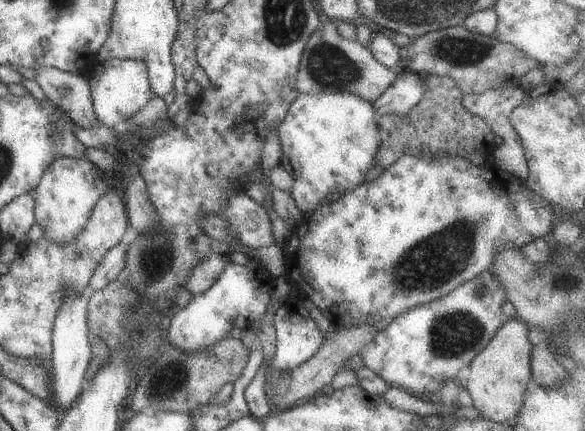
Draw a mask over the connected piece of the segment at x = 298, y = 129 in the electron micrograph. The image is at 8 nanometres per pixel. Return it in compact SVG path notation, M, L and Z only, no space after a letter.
M351 92L297 93L276 134L290 166L293 183L289 193L302 214L310 214L330 194L349 191L363 182L380 144L376 118L372 103Z

